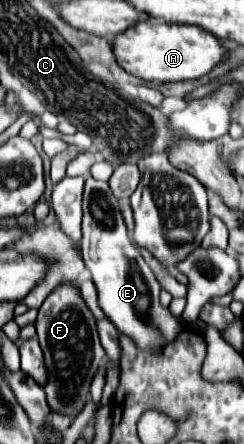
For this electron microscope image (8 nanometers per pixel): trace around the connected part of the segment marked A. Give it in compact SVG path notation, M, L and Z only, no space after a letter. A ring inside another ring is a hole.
M155 19L139 21L137 25L117 33L113 37L111 47L121 69L125 69L127 73L139 79L155 81L155 83L185 81L207 75L227 53L227 49L221 45L221 41L215 35L195 25L165 23Z

